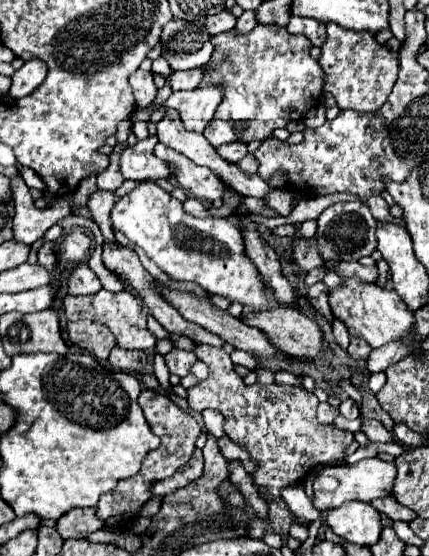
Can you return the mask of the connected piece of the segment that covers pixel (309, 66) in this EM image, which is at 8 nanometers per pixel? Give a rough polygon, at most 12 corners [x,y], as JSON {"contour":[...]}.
{"contour":[[286,26],[212,36],[214,148],[266,140],[322,96]]}

